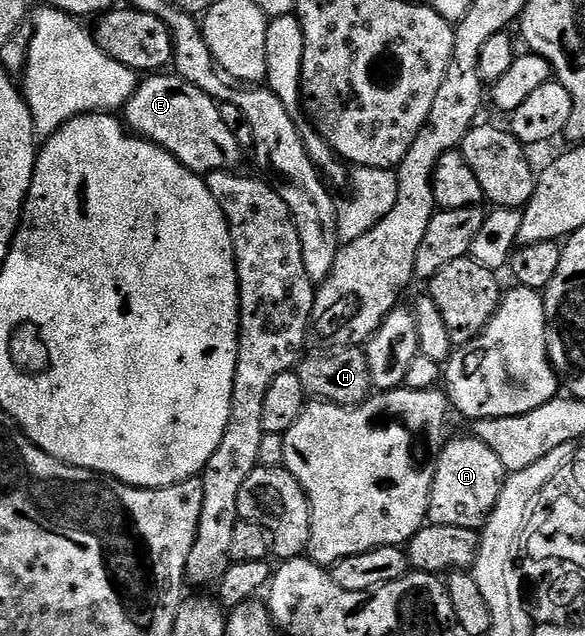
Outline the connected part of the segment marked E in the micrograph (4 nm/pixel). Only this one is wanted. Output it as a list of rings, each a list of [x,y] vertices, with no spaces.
[[[166,75],[147,76],[125,105],[124,121],[130,132],[168,151],[196,174],[237,170],[241,166],[238,164],[242,161],[244,146],[238,142],[228,123],[224,123],[219,102],[182,77],[162,76]]]

